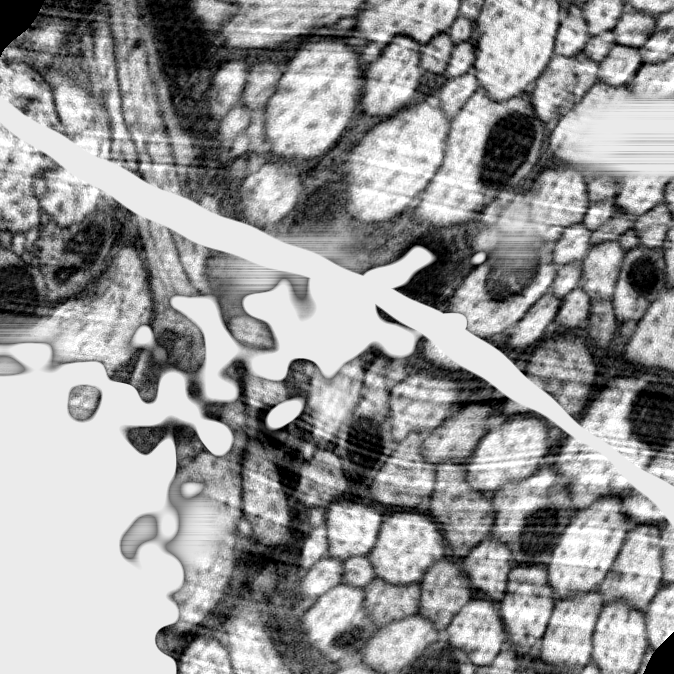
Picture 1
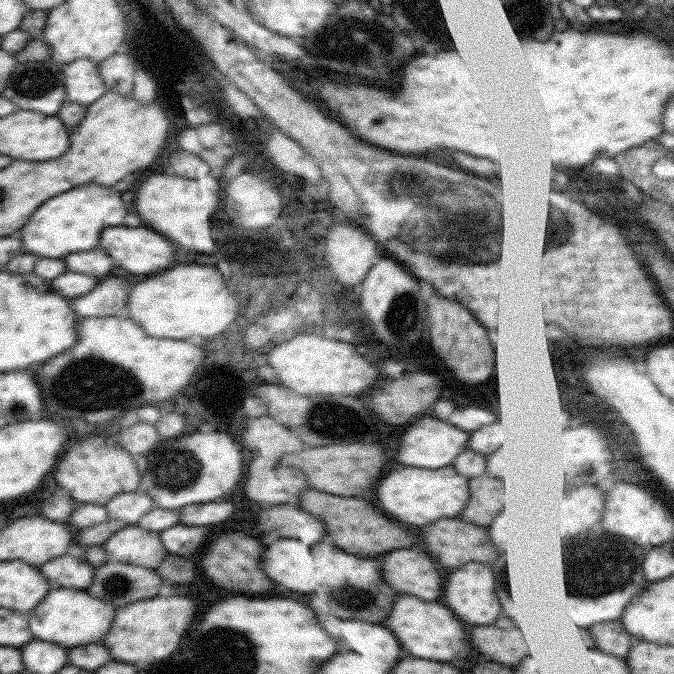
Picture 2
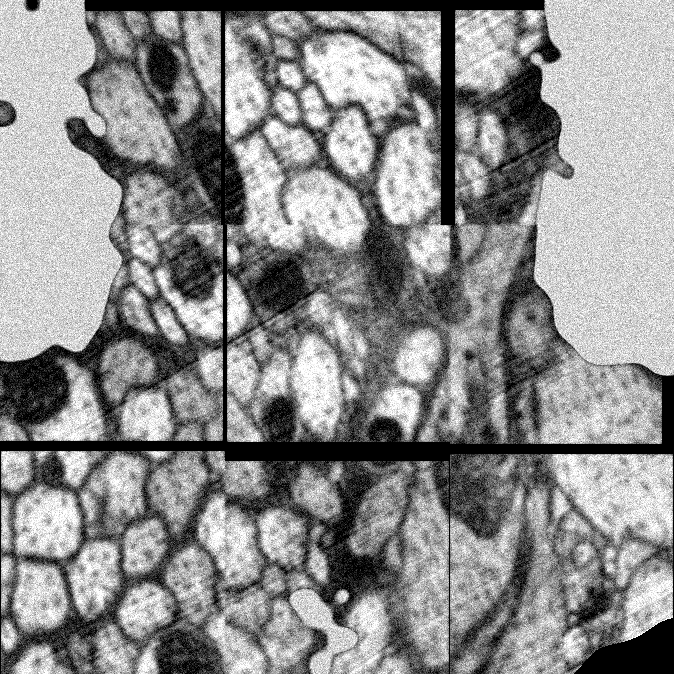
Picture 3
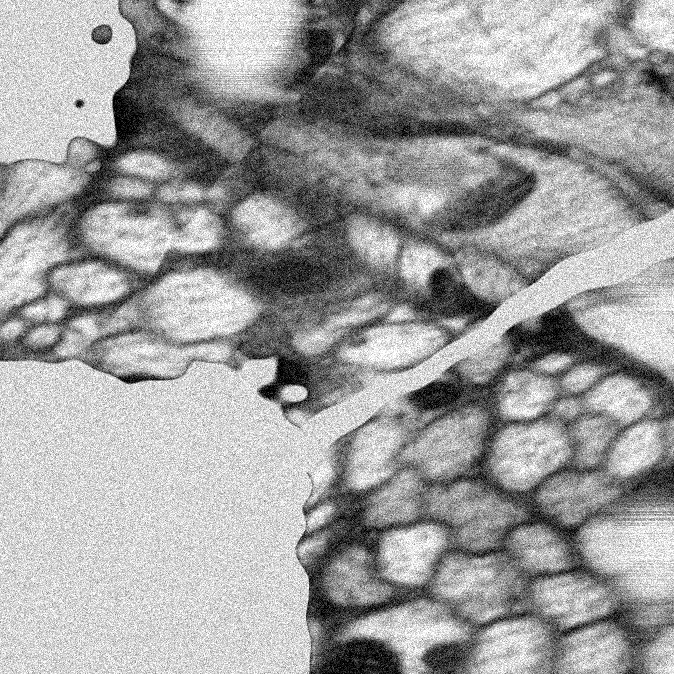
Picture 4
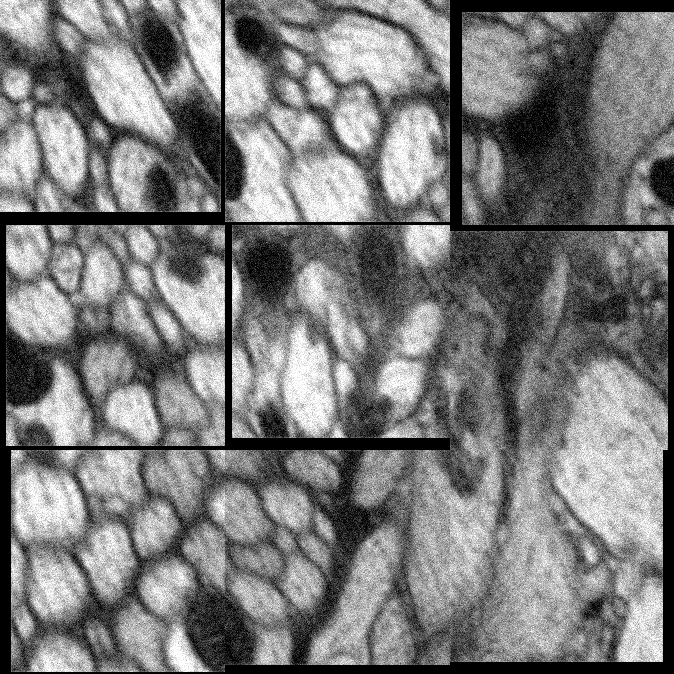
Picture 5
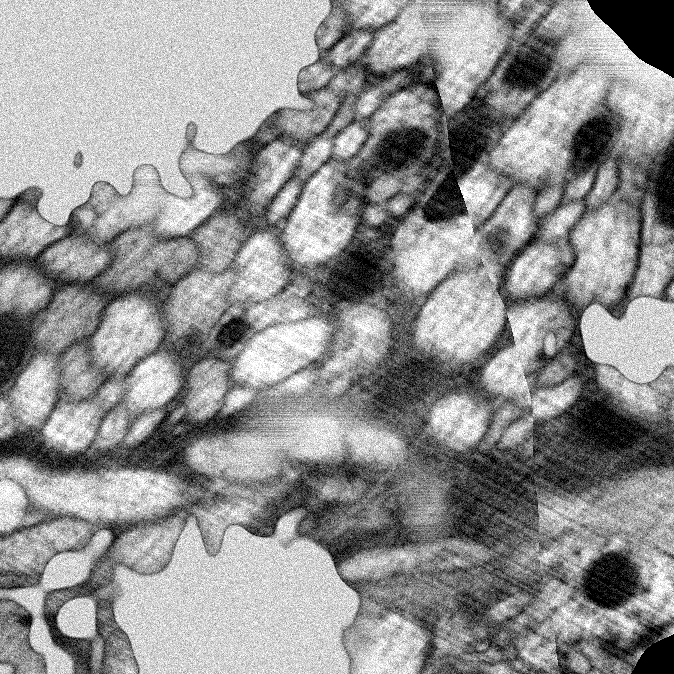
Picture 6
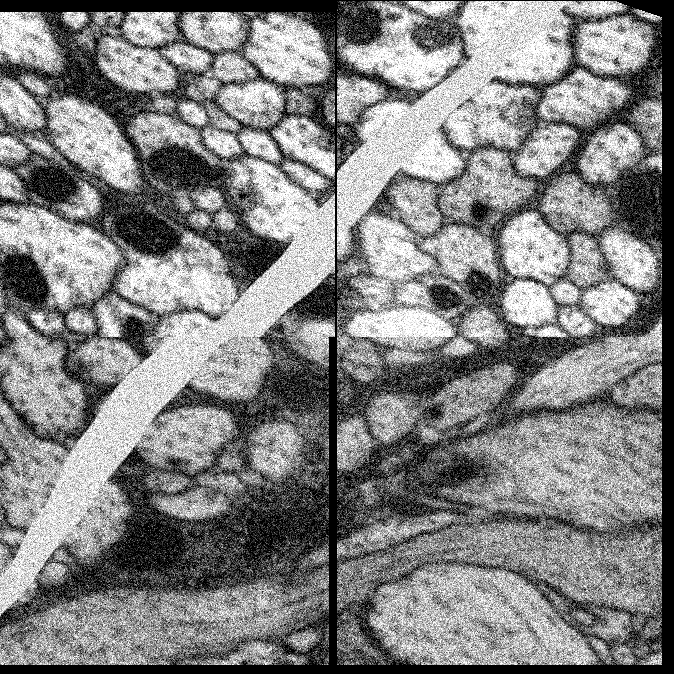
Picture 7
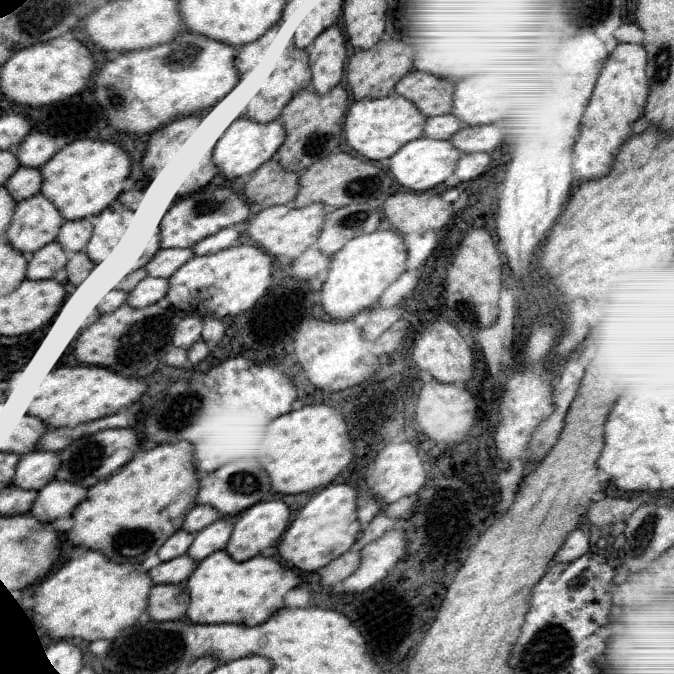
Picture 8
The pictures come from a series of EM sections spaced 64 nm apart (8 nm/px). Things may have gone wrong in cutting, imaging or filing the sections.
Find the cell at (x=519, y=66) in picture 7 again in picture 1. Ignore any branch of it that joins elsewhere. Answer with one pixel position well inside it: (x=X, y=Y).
(x=587, y=550)

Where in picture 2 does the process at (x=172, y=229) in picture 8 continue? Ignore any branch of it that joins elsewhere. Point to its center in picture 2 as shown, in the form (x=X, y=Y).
(x=180, y=540)

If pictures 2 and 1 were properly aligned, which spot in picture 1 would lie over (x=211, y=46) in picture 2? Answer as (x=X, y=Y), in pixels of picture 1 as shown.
(x=147, y=96)

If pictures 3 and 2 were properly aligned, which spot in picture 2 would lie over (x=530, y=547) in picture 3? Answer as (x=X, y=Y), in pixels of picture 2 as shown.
(x=599, y=204)

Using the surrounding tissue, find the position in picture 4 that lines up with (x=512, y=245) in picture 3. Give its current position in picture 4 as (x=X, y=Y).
(x=286, y=121)

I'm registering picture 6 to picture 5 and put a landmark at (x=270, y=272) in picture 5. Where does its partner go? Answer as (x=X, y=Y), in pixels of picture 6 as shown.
(x=357, y=277)

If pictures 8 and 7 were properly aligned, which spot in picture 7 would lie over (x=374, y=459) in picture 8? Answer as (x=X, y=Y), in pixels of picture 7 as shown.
(x=274, y=424)

